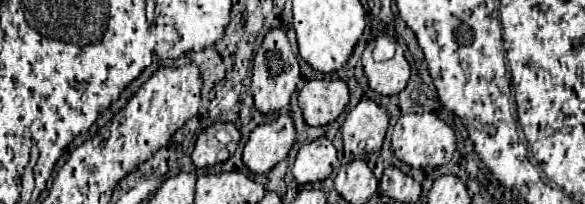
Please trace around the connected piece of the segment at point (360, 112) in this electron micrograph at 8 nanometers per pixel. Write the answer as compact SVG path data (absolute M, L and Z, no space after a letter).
M362 99L344 119L342 143L352 155L376 153L382 147L388 129L388 113L372 99Z

